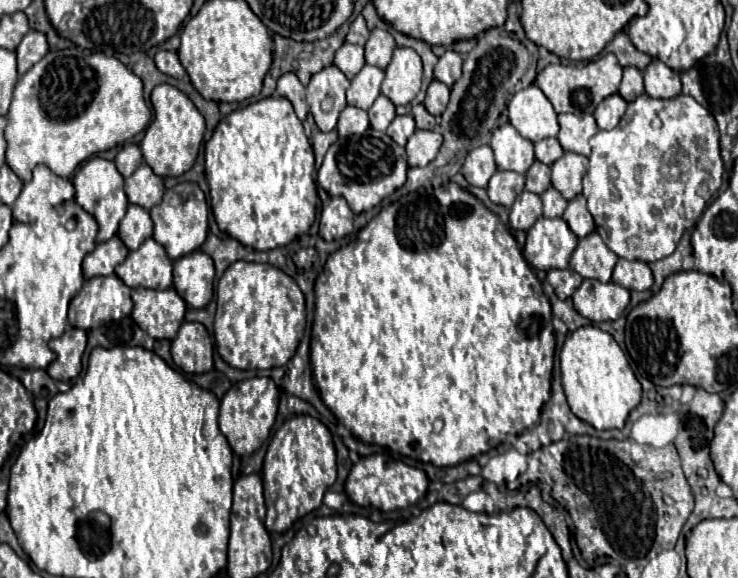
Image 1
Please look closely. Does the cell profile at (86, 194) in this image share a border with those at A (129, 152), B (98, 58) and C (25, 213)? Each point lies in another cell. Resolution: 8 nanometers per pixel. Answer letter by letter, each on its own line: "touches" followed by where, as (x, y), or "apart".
A: touches (118, 170)
B: touches (82, 162)
C: touches (74, 187)

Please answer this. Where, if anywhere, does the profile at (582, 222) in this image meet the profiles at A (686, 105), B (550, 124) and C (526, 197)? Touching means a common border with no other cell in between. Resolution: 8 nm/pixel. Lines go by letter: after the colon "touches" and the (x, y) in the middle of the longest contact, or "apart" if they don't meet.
A: touches (589, 211)
B: apart
C: apart

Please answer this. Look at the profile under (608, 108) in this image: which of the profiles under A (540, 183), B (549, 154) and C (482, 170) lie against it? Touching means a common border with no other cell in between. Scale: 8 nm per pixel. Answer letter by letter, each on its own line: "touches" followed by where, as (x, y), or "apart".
A: apart
B: apart
C: apart

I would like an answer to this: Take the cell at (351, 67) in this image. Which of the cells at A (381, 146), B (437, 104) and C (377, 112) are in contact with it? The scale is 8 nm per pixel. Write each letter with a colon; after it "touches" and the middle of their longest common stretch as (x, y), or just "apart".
A: apart
B: apart
C: apart

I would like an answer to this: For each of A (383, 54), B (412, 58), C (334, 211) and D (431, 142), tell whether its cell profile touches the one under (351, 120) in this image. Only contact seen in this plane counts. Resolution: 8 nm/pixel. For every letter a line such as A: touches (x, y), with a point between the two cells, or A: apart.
A: apart
B: apart
C: apart
D: apart

